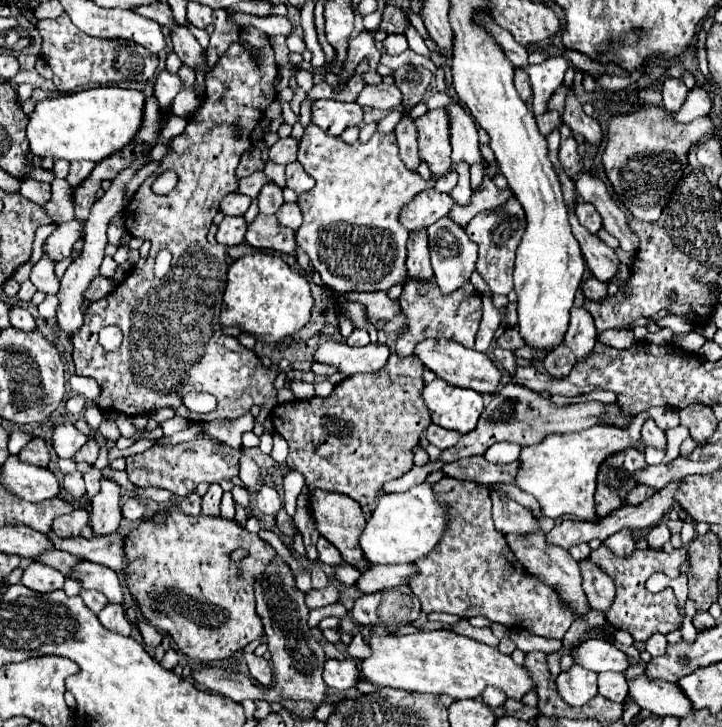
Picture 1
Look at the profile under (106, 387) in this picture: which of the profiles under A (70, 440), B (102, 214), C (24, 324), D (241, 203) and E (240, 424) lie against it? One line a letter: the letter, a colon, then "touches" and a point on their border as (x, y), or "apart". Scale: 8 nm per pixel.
A: apart
B: touches (78, 329)
C: apart
D: touches (224, 198)
E: touches (224, 418)

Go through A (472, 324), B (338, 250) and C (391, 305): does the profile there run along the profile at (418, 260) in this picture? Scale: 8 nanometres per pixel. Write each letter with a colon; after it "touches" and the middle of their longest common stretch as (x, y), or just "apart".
A: touches (419, 278)
B: touches (406, 254)
C: apart

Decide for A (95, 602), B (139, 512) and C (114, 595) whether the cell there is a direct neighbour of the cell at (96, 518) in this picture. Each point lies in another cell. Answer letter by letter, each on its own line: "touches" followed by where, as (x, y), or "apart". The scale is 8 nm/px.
A: apart
B: touches (121, 510)
C: apart

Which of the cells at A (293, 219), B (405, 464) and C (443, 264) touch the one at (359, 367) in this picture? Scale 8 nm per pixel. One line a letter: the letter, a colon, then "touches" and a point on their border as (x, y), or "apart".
A: apart
B: touches (371, 373)
C: apart

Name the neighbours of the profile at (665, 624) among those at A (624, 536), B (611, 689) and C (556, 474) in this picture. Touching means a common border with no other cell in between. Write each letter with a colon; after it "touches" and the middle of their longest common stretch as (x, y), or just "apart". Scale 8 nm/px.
A: touches (627, 555)
B: apart
C: apart

